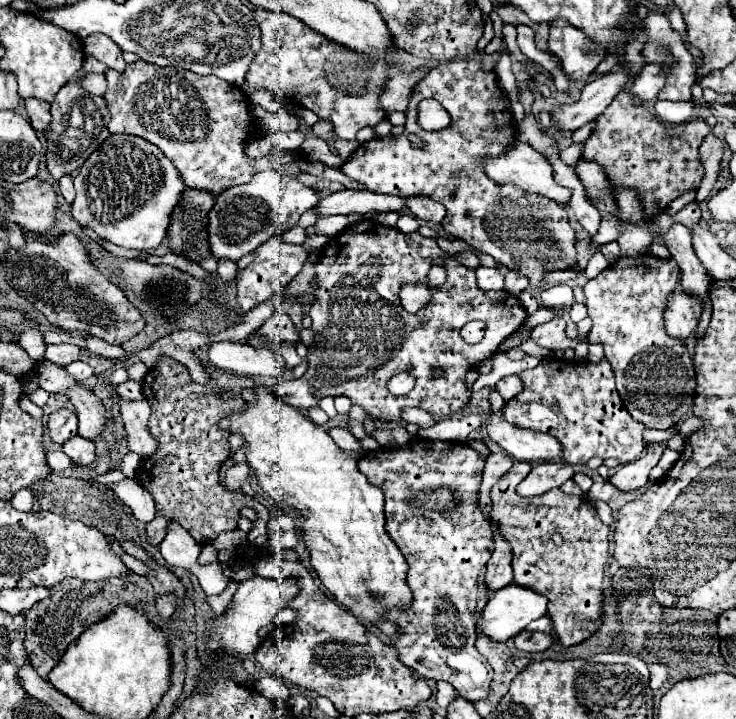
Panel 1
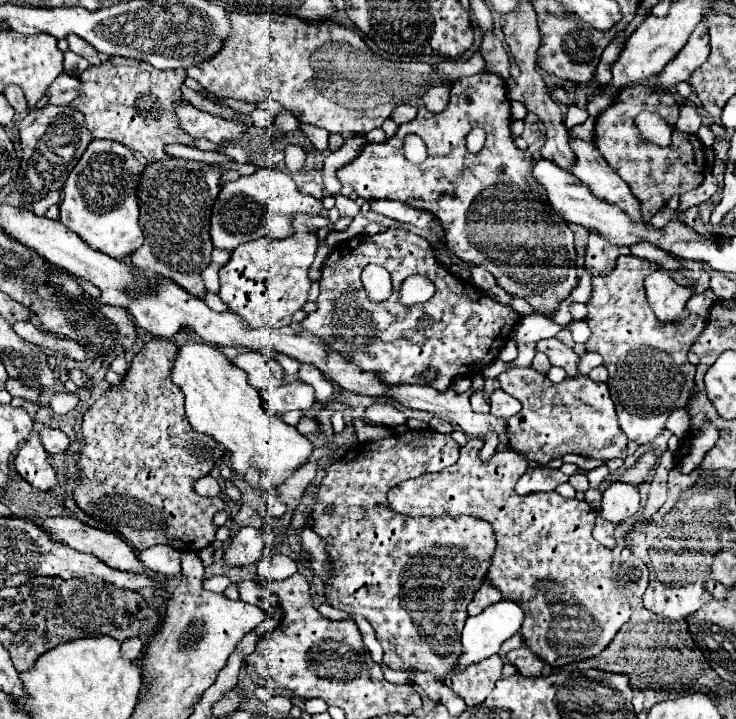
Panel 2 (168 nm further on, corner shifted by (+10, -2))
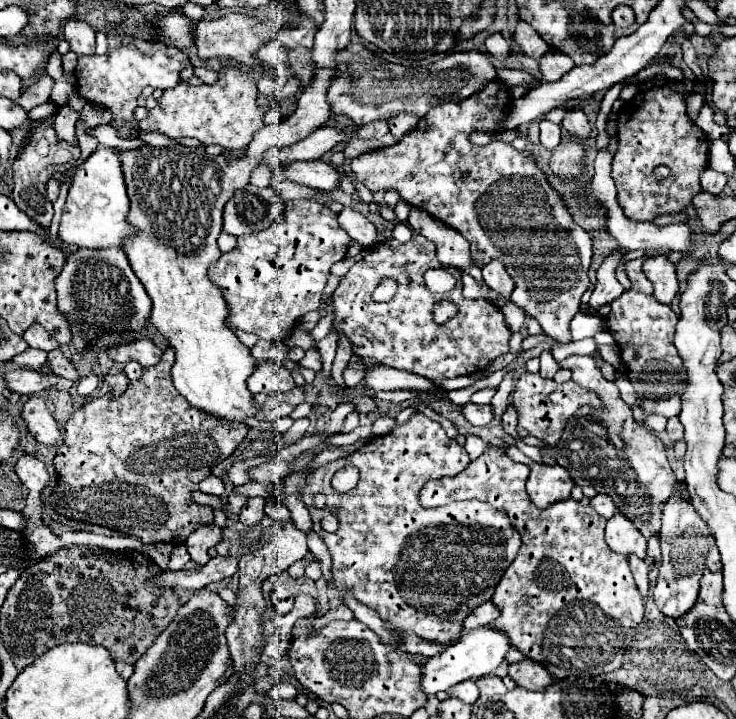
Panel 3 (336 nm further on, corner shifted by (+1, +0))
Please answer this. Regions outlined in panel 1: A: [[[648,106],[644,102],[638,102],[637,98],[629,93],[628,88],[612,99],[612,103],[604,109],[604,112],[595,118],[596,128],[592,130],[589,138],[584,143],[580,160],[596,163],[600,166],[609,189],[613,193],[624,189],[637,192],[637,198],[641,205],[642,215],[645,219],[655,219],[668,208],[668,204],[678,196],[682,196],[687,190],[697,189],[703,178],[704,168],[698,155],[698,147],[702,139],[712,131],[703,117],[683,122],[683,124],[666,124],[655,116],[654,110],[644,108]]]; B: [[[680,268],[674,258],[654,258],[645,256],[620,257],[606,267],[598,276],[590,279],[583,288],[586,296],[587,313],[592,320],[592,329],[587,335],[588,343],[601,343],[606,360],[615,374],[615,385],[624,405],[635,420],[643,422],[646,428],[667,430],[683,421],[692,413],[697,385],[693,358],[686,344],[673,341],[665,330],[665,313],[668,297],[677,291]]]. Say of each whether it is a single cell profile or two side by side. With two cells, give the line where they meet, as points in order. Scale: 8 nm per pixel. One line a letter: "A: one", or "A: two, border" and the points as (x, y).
A: one
B: one

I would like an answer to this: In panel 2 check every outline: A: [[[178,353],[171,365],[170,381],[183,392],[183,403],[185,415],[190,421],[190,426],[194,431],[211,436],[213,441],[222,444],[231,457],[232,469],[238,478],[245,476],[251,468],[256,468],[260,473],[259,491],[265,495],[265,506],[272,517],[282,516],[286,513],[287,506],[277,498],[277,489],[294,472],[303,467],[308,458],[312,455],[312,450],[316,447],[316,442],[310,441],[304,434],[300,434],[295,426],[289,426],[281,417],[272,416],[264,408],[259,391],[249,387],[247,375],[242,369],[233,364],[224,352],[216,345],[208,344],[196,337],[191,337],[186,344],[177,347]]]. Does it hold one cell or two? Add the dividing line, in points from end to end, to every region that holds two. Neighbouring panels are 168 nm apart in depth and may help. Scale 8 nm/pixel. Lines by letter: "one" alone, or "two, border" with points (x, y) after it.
A: one

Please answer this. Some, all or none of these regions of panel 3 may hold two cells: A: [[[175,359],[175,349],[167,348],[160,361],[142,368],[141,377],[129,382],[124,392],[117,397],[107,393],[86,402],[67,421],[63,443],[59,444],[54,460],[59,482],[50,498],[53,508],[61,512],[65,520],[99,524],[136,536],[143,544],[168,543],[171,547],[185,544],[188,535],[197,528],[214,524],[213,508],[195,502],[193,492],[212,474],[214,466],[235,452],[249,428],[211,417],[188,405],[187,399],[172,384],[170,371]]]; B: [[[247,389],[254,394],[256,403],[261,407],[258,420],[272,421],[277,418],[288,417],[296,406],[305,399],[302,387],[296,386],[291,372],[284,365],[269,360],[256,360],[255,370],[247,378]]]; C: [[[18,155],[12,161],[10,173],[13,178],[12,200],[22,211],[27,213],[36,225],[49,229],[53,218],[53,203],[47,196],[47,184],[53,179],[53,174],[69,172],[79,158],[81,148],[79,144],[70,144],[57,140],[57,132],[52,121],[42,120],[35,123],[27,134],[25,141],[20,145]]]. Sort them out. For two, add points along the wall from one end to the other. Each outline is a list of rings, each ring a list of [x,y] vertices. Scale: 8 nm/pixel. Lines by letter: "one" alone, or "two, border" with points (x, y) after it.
A: one
B: two, border (295, 387), (288, 391), (254, 395)
C: one

